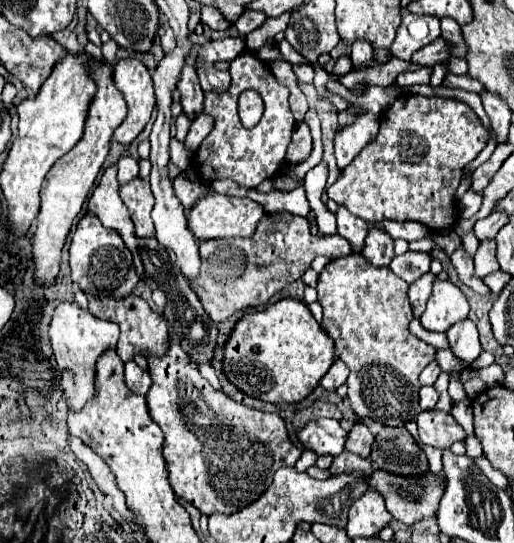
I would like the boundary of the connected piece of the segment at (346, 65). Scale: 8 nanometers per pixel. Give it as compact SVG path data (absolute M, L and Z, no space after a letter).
M341 57L341 59L335 63L333 71L331 71L331 81L339 83L339 79L341 79L341 77L345 77L347 73L351 73L351 69L353 69L351 59L349 59L349 57Z

